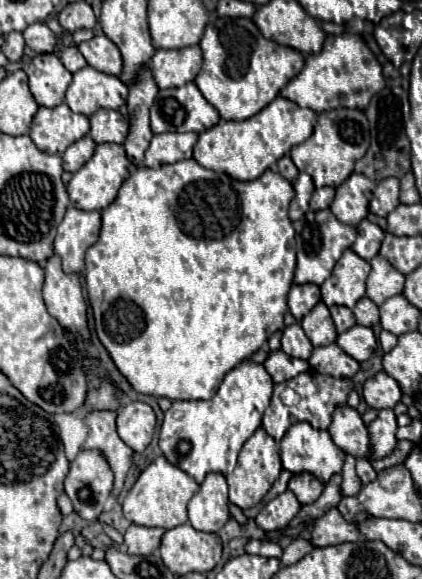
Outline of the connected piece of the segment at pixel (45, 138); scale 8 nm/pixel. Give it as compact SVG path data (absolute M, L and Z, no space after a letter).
M66 103L58 107L40 107L32 119L30 139L44 153L62 155L72 143L88 135L90 121L86 115L70 111Z

